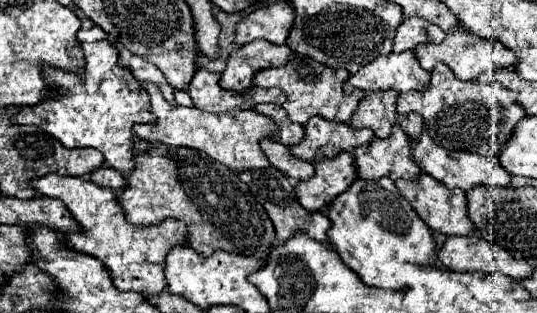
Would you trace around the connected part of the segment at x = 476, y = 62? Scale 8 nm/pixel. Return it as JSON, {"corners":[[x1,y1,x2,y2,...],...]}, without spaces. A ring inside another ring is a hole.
{"corners":[[453,30,445,36,445,40,441,44,421,44,415,50,419,64,423,66,423,70,433,70,433,66,437,62,447,64,455,76,459,80,477,80,477,76,481,72,487,70,495,70,495,68,513,68,519,62,519,56,513,54,511,50,507,50,501,42,493,42,493,40,485,40,479,38,477,34,467,34,465,30]]}

